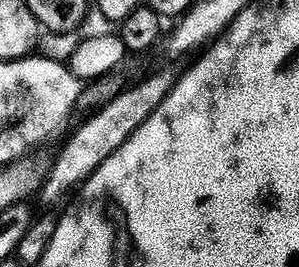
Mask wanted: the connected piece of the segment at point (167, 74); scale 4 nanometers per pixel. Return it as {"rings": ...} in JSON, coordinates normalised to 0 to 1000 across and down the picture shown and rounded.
{"rings":[[[538,266],[528,273],[528,281],[512,281],[502,288],[502,296],[485,296],[475,303],[475,311],[458,311],[448,318],[448,326],[425,330],[421,341],[415,330],[415,337],[408,337],[401,348],[381,356],[375,371],[361,375],[361,382],[355,382],[348,397],[341,397],[351,404],[344,404],[341,416],[318,419],[314,431],[304,434],[301,446],[291,449],[288,461],[278,464],[274,476],[264,479],[244,509],[234,513],[231,539],[224,539],[204,569],[187,569],[184,592],[177,599],[177,640],[157,663],[151,689],[137,697],[137,719],[130,719],[130,727],[117,738],[120,757],[137,757],[144,768],[140,779],[177,783],[191,775],[184,772],[187,760],[197,757],[201,745],[211,742],[231,712],[241,708],[241,700],[247,700],[247,708],[268,704],[274,689],[281,689],[288,670],[301,670],[301,663],[308,663],[311,652],[321,648],[321,640],[331,633],[331,618],[344,618],[344,603],[358,603],[358,588],[371,588],[375,581],[381,581],[381,573],[391,569],[398,554],[405,554],[405,539],[421,536],[425,524],[431,524],[435,513],[452,502],[452,494],[458,494],[465,479],[472,479],[485,464],[485,457],[498,449],[498,442],[505,438],[505,423],[518,423],[518,408],[532,408],[532,393],[545,393],[545,378],[562,363],[569,348],[579,345],[579,322],[589,318],[595,292],[595,270],[585,273],[579,266]]]}

